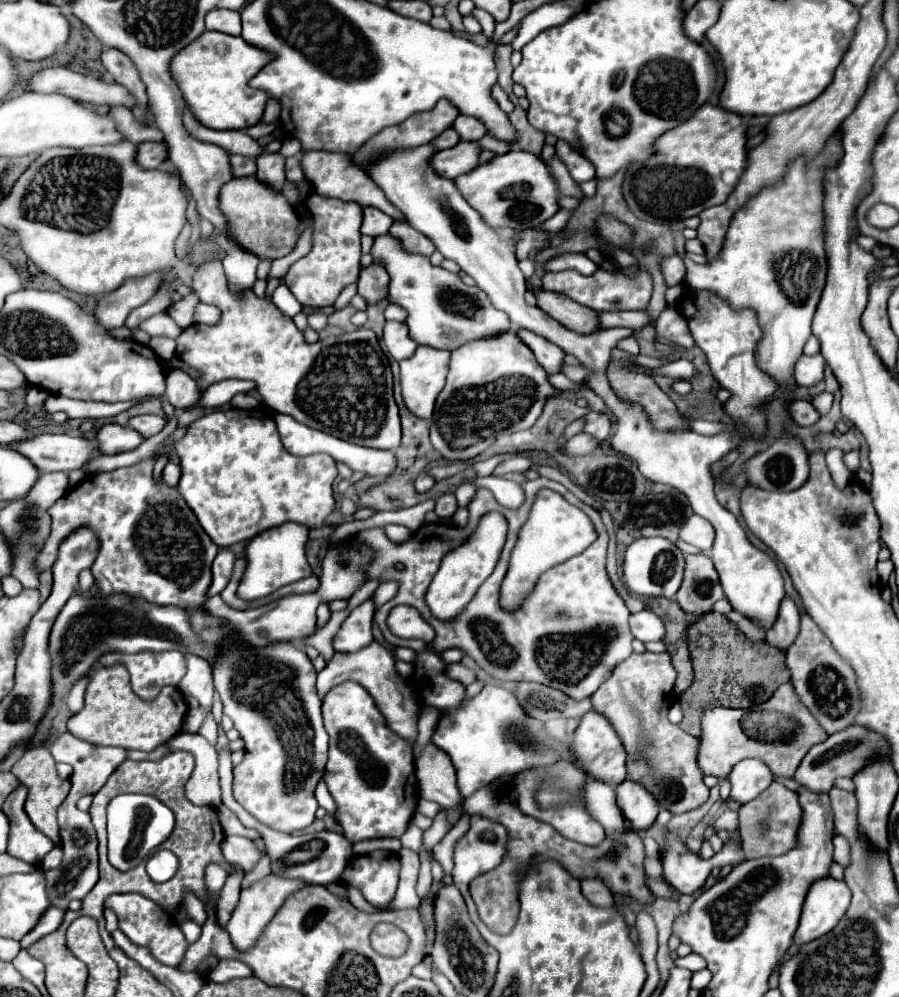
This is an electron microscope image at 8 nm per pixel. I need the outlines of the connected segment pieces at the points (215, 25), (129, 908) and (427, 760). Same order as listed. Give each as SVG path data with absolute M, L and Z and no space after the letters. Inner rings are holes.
M213 9L205 17L205 27L209 31L221 31L227 35L239 35L241 33L241 17L237 11L227 9Z
M125 893L125 895L111 895L105 903L105 907L113 909L119 917L119 929L139 947L145 947L151 951L151 955L169 967L179 967L189 943L185 941L185 935L177 921L163 911L155 901L139 895L139 893Z
M429 743L423 755L415 761L415 773L423 799L439 803L445 811L461 803L455 767L449 755L437 749L433 743Z

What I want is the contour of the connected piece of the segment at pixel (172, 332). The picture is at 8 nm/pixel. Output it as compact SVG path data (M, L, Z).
M161 313L161 315L155 315L151 317L149 321L145 321L145 331L149 331L151 335L167 335L167 337L177 337L183 329L171 319L167 317L167 313Z

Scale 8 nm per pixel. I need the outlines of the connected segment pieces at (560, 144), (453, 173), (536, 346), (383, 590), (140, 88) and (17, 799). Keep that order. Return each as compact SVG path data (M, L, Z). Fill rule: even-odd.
M557 141L555 143L555 151L559 155L559 159L567 165L569 175L573 177L573 181L583 183L589 179L595 179L595 167L591 165L591 161L587 161L581 153L577 153L577 149L573 149L567 141Z
M461 141L451 149L437 151L431 165L435 173L439 173L441 177L455 179L459 175L473 171L479 165L479 153L481 153L481 145L477 145L477 141L471 141L471 143Z
M517 329L517 337L521 337L521 341L535 353L537 363L547 373L559 373L565 353L557 345L551 345L547 339L543 339L541 335L527 331L527 329Z
M385 581L385 583L381 583L379 589L377 589L375 595L373 595L373 599L375 599L375 607L387 603L389 599L393 599L393 595L397 595L397 583L395 583L395 581L389 581L389 583Z
M105 49L101 53L101 61L109 73L109 79L127 87L137 97L137 107L133 109L133 115L143 123L145 111L147 111L147 93L145 93L145 85L137 73L137 67L133 65L133 61L119 49Z
M19 785L5 801L3 813L11 821L9 831L9 847L7 853L15 859L21 859L25 863L31 863L35 867L41 867L43 857L55 847L49 837L45 837L41 831L35 829L31 819L27 817L23 803L27 799L27 789Z

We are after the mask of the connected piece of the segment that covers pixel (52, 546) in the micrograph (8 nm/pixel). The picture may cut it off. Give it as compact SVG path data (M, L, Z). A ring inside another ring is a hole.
M153 459L115 469L109 473L87 475L81 483L73 485L65 497L61 497L51 515L51 533L45 539L45 549L41 549L41 557L37 557L37 565L41 565L41 573L51 569L57 561L59 543L69 537L75 529L87 527L99 537L99 555L91 567L91 573L97 583L97 597L109 597L113 593L125 593L131 599L143 599L155 605L175 605L175 607L197 607L207 597L207 587L211 583L211 563L219 551L217 545L209 539L209 535L197 523L197 517L181 499L177 489L165 483L153 483Z

